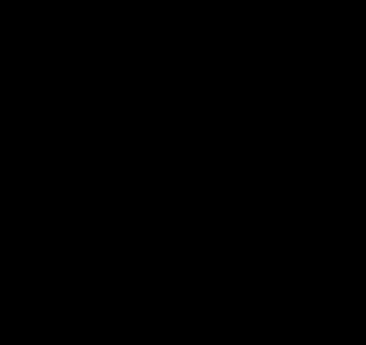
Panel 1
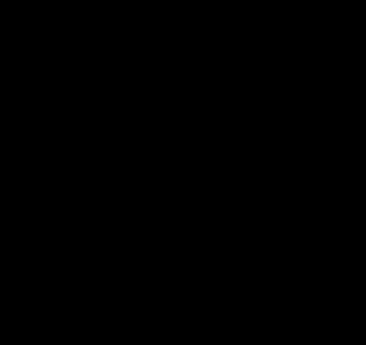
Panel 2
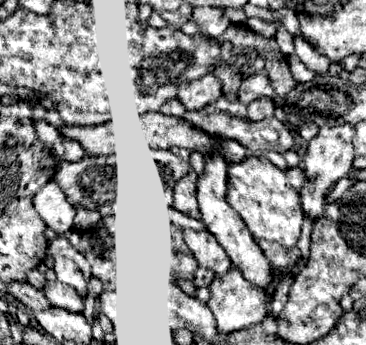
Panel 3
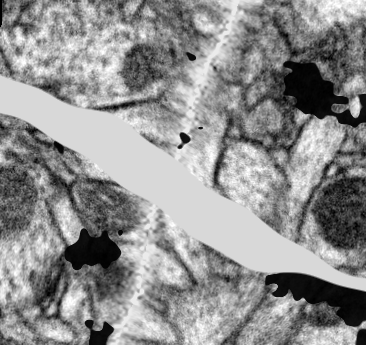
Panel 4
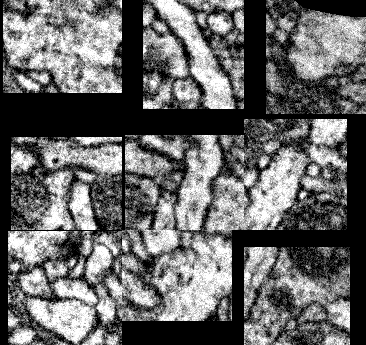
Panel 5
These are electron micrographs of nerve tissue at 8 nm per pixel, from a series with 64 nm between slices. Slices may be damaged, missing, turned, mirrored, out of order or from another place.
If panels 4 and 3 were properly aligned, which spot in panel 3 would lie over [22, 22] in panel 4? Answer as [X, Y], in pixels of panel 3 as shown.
[1, 34]

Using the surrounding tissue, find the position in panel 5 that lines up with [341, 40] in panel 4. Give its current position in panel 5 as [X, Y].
[345, 76]

